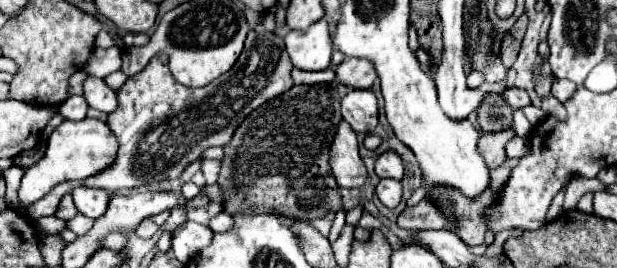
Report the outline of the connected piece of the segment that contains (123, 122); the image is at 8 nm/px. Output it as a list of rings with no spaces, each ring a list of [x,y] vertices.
[[[251,30],[247,34],[243,54],[235,62],[235,66],[203,88],[187,88],[175,82],[165,60],[165,54],[157,54],[139,74],[127,78],[127,82],[117,90],[119,106],[107,116],[107,126],[119,142],[115,162],[107,166],[107,170],[101,170],[99,174],[85,178],[83,182],[61,182],[45,198],[27,208],[29,216],[41,218],[55,214],[61,198],[75,186],[115,192],[151,182],[181,178],[185,168],[191,162],[199,160],[199,156],[207,148],[225,146],[227,142],[231,142],[243,118],[247,118],[255,108],[293,86],[293,64],[283,40],[273,32]]]

